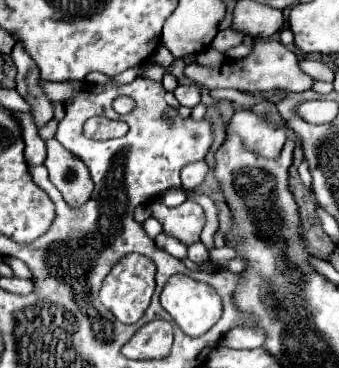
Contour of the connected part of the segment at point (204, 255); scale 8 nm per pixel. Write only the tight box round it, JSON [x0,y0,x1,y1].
[188,243,208,263]

